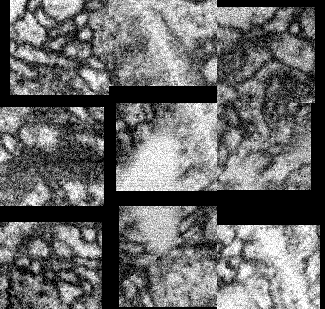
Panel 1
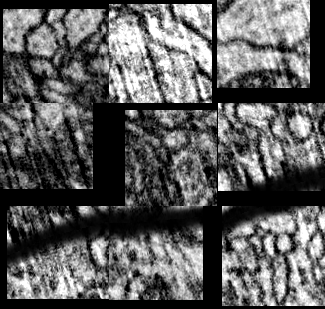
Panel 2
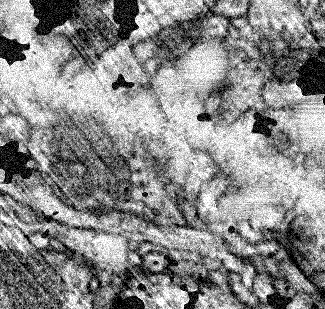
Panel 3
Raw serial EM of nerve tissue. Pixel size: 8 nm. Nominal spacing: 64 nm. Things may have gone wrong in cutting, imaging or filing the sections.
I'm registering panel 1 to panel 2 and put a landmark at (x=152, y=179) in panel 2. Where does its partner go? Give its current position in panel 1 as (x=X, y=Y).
(x=123, y=145)

